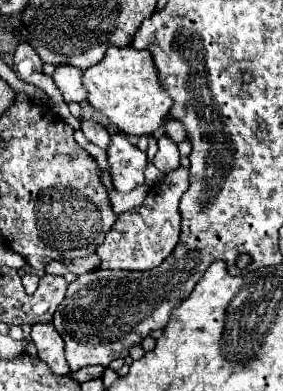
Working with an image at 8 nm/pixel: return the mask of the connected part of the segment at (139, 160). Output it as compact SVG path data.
M113 134L107 148L109 166L113 174L113 184L119 192L131 192L145 182L143 172L147 166L147 156L137 146L133 146L127 136Z

